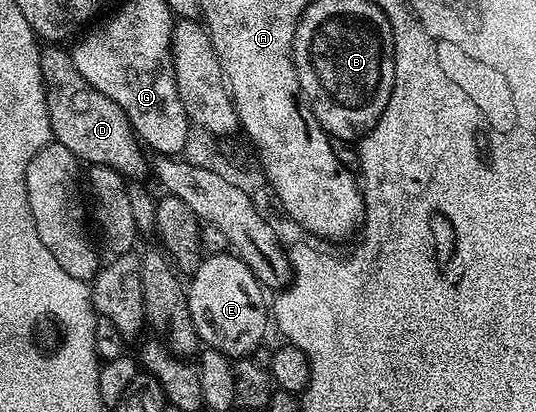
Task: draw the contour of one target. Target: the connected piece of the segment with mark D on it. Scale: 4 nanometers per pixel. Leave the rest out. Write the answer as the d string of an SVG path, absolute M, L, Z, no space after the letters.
M49 45L41 52L41 72L53 139L62 143L78 161L85 162L86 159L86 164L110 167L129 181L144 180L145 171L147 175L146 152L134 135L128 117L111 97L89 86L87 77L75 69L72 54L61 47L64 46Z

